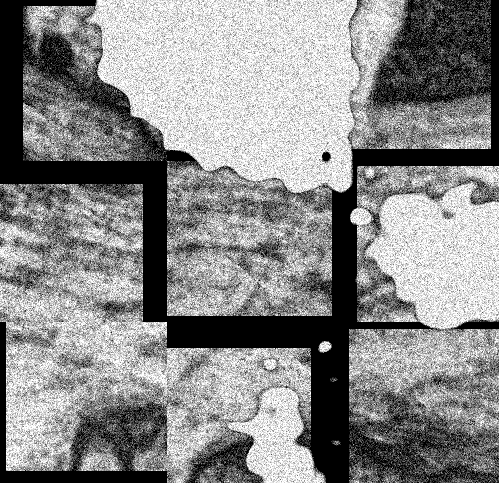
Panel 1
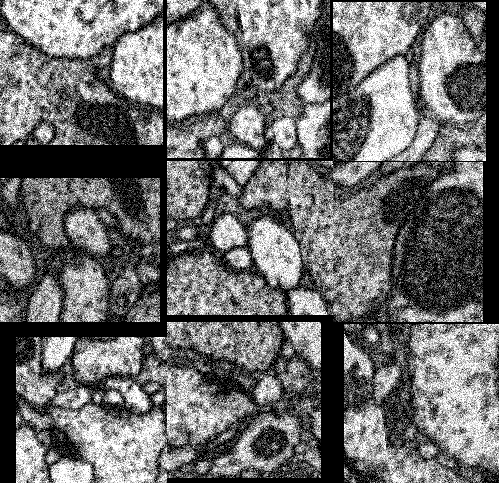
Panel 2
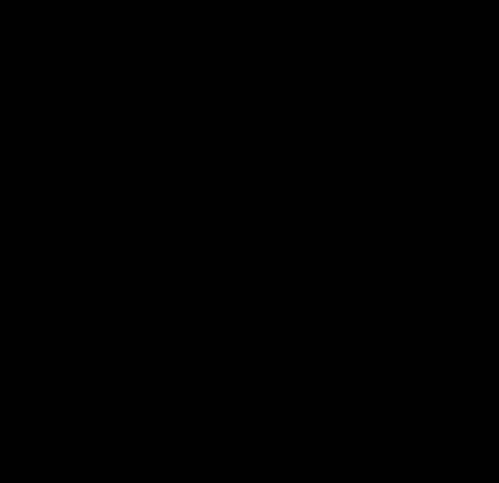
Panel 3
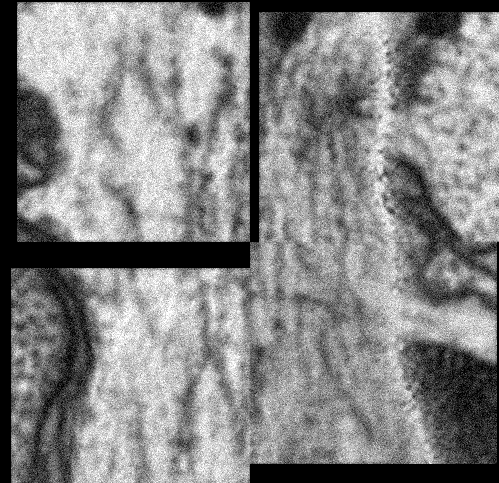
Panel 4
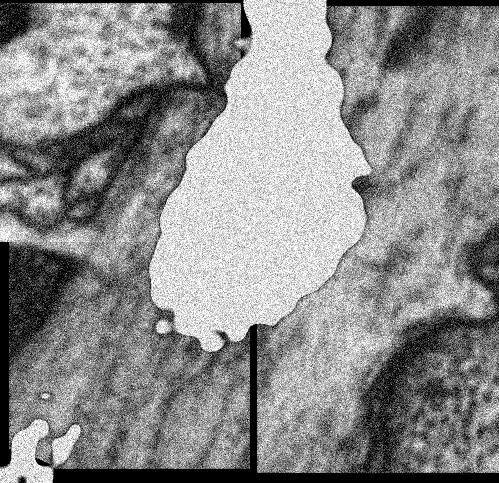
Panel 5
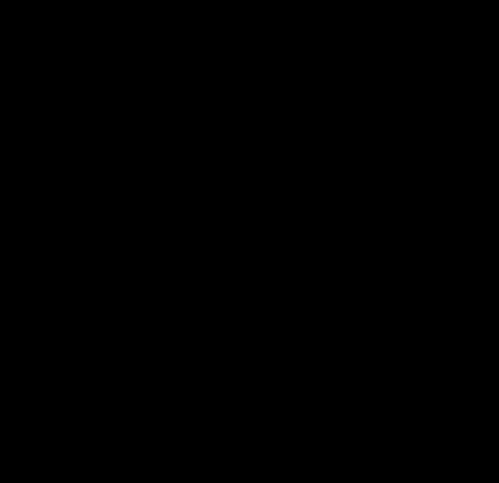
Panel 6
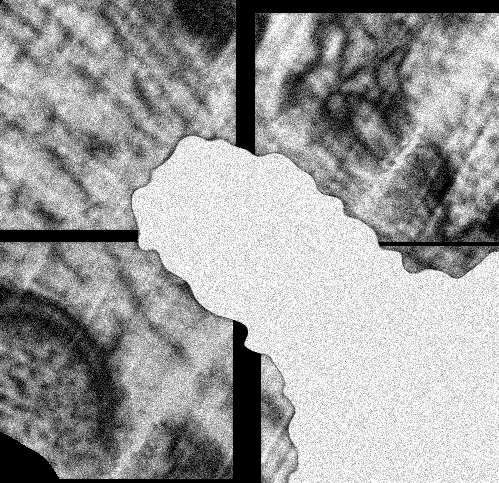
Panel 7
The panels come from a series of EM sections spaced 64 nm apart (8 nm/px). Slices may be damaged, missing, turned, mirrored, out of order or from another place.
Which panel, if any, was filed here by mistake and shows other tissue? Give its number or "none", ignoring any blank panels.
2

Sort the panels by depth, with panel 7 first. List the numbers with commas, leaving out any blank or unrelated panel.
7, 4, 5, 1

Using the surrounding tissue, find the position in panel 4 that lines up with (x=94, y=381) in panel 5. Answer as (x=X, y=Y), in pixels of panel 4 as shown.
(x=330, y=418)

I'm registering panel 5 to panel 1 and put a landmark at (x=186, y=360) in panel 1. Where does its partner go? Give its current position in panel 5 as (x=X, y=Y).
(x=358, y=259)

